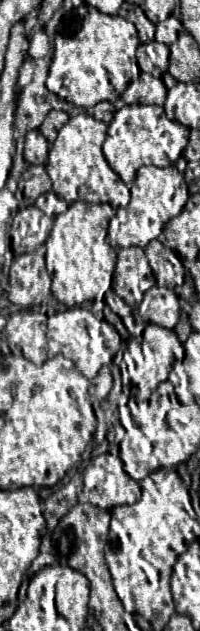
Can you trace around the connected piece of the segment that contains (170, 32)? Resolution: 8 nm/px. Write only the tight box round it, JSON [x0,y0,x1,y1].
[156,16,184,46]

